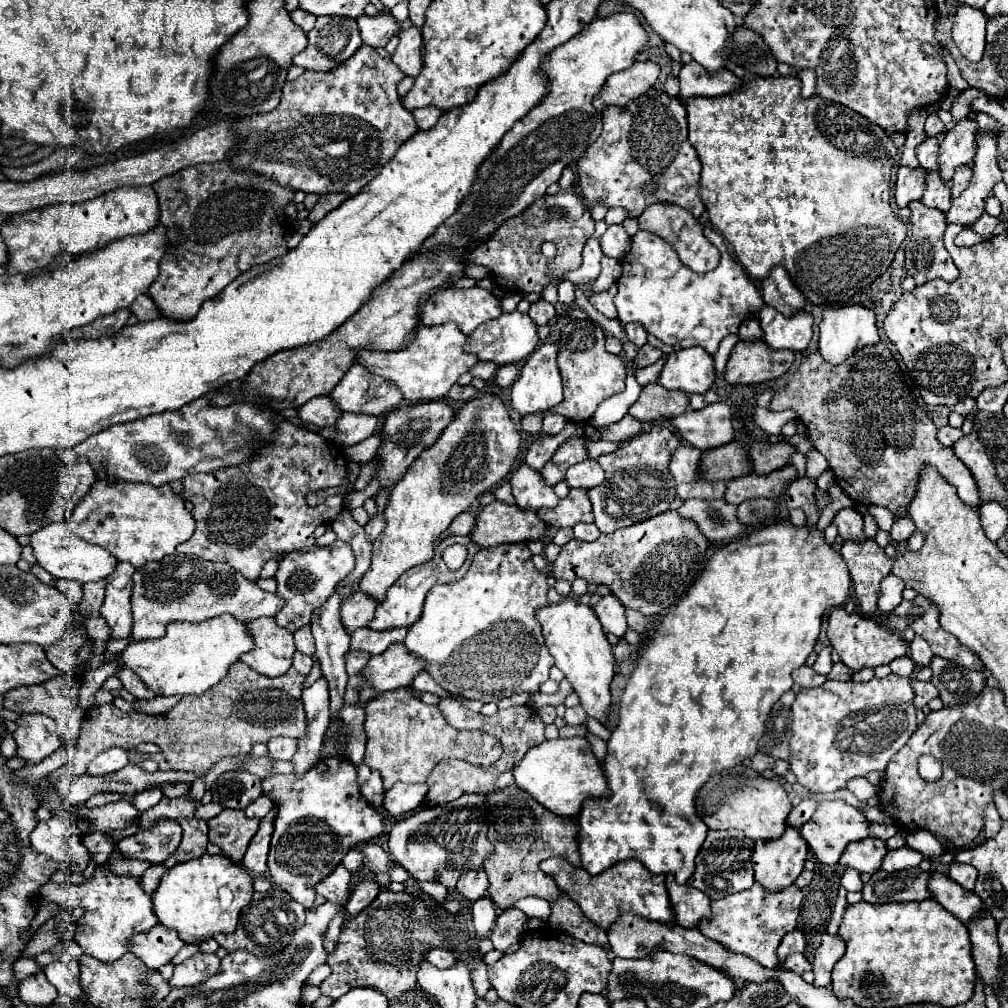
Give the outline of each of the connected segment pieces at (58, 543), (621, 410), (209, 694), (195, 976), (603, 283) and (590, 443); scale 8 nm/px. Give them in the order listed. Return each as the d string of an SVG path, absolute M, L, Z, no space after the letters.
M66 521L50 523L42 529L38 529L30 537L30 545L34 549L34 557L36 557L38 565L44 567L56 579L76 579L80 583L98 581L98 579L108 577L118 563L116 557L110 555L106 549L102 549L98 545L92 545L92 543L84 541L82 537L78 537Z
M628 375L626 379L626 391L620 393L620 395L614 395L614 397L608 397L594 413L594 417L590 419L590 425L592 427L600 427L600 425L608 425L608 423L614 423L614 421L620 421L626 413L628 413L628 407L638 399L640 395L640 385L636 381L634 375Z
M236 661L228 675L202 695L182 697L164 715L122 713L112 703L94 705L86 711L76 755L58 771L50 773L52 785L64 775L84 775L88 763L100 753L122 747L126 751L140 743L154 743L160 747L170 769L206 773L216 761L228 755L248 755L254 743L266 743L270 737L302 737L306 729L306 715L302 709L302 681L304 677L290 669L280 677L262 677L246 663Z
M196 953L194 957L186 959L174 969L172 979L168 981L170 987L194 987L206 979L210 979L220 967L220 959L216 955Z
M604 257L602 259L602 271L600 271L600 279L594 281L594 291L600 291L600 289L608 289L612 283L616 283L620 278L620 261L618 259L610 259L610 257Z
M587 440L586 442L588 456L594 460L601 454L614 452L620 445L622 445L622 443L612 443L609 441Z

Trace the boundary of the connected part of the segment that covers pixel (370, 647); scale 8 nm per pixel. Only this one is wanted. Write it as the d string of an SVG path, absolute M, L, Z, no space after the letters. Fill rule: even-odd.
M356 629L352 633L350 641L350 651L366 651L370 655L384 653L388 645L404 641L408 629L390 629L390 631L370 631L366 629Z

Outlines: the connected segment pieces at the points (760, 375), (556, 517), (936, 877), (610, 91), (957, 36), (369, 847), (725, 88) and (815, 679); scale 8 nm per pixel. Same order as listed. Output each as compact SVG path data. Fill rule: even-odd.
M738 341L726 365L726 381L732 385L762 383L782 377L794 363L794 353L766 349L760 341Z
M570 489L554 509L540 509L538 517L554 527L574 527L576 523L594 521L586 489Z
M930 873L928 891L938 903L944 905L946 911L962 919L962 923L970 921L970 917L976 917L978 909L984 907L980 897L974 891L962 889L962 885L958 885L948 875L942 873Z
M636 61L630 69L618 71L608 77L602 93L594 97L594 107L602 111L608 105L626 107L652 89L660 77L660 67L654 61Z
M960 5L954 13L952 39L960 53L970 61L980 61L984 53L986 37L986 15L982 9Z
M368 841L366 843L358 843L356 849L362 853L364 863L368 863L368 867L372 867L378 873L378 883L382 887L388 885L390 879L388 879L388 873L386 871L388 871L388 865L392 865L390 855L382 847L378 847L374 843L368 843Z
M696 61L682 67L680 75L680 101L686 103L692 97L720 97L728 95L742 87L742 79L736 77L732 71L724 69L722 73L710 73L700 67Z
M802 665L802 667L794 669L792 677L794 677L794 683L798 683L800 687L818 687L818 685L822 685L826 681L824 675L814 673L814 669L808 667L808 665Z

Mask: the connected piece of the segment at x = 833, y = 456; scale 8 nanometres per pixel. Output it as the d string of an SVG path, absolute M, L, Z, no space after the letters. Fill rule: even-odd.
M884 343L868 345L866 349L858 349L846 365L826 365L822 355L810 353L804 357L798 373L790 375L784 389L776 391L770 403L772 411L794 409L800 421L806 425L810 439L816 449L826 457L830 469L836 475L836 483L844 493L858 505L882 505L898 515L898 509L908 509L912 499L916 497L920 473L926 467L934 467L950 485L956 487L960 499L970 507L980 507L980 493L972 473L954 457L950 447L944 447L936 439L936 425L926 417L926 413L918 407L906 383L900 377L898 363L894 361L890 349Z

